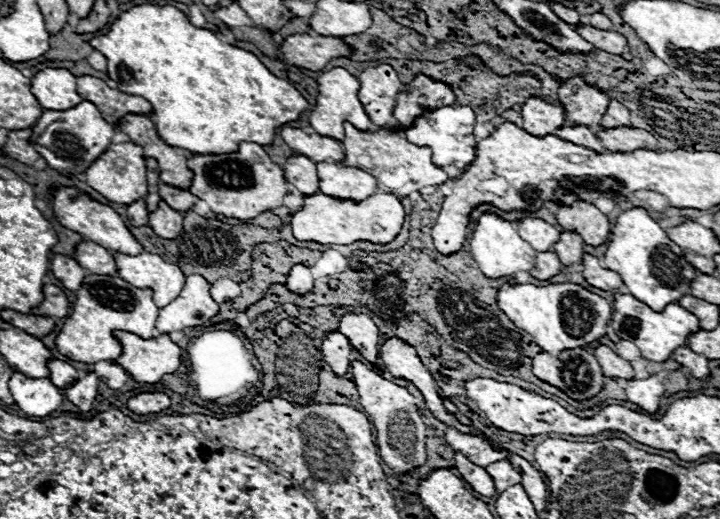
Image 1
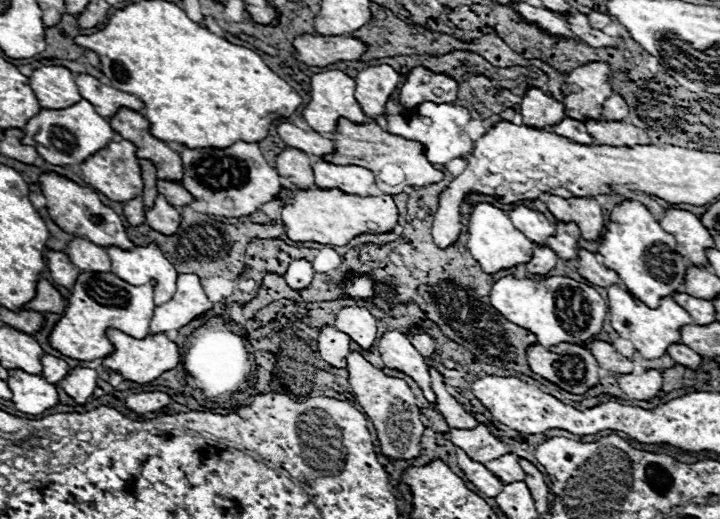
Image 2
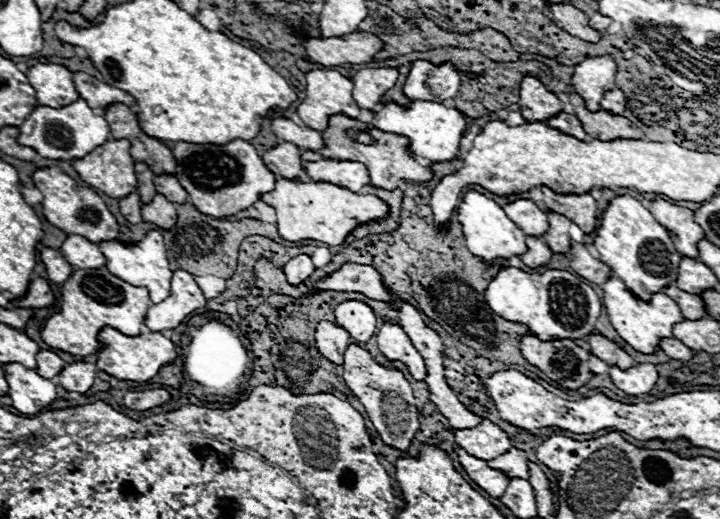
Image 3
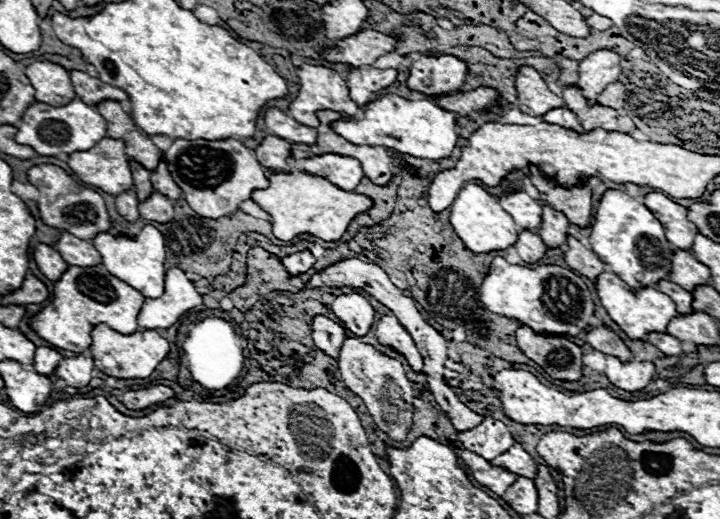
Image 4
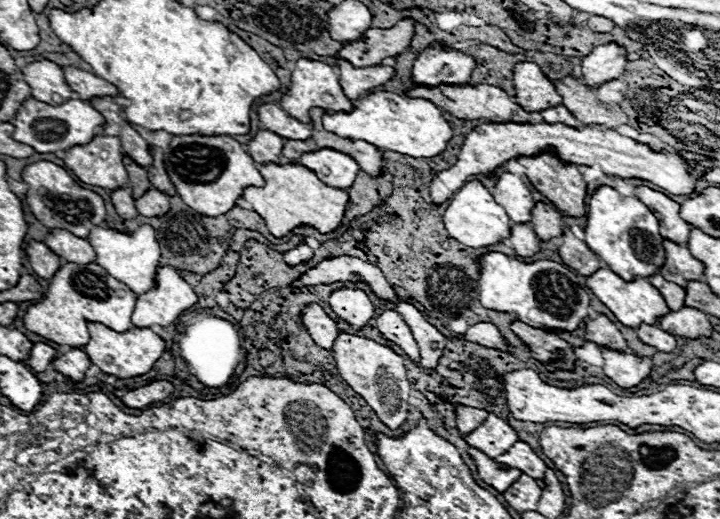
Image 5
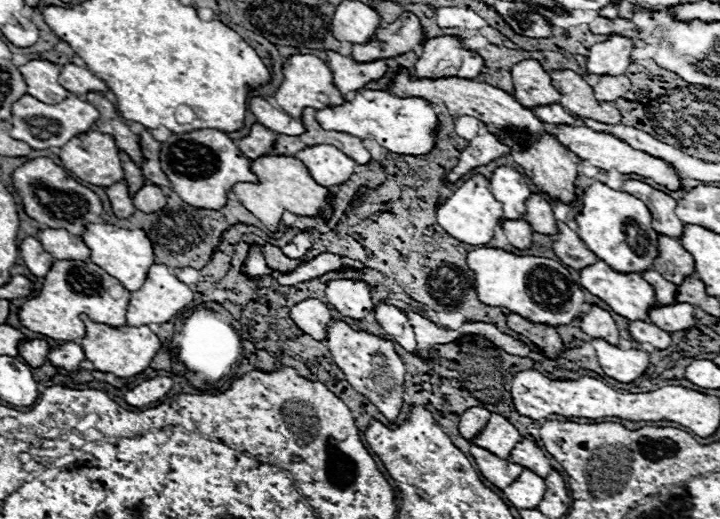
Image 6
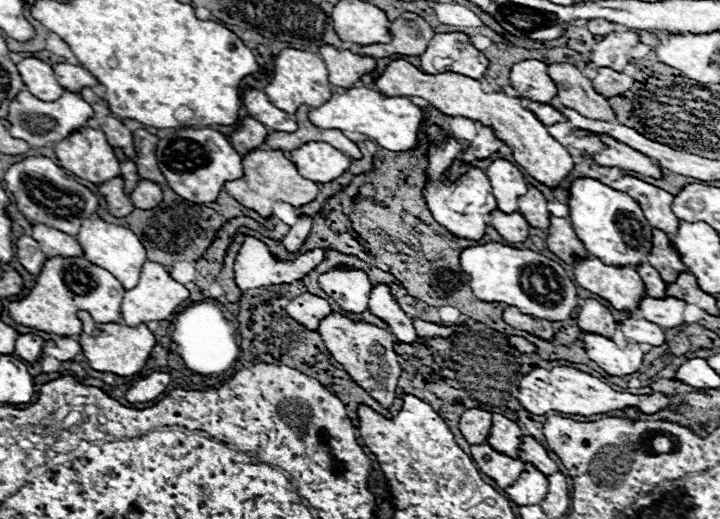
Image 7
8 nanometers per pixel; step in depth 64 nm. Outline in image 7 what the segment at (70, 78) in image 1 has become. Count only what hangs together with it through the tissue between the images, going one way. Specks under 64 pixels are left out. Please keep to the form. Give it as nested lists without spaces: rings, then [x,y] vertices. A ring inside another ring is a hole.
[[[24,58],[16,66],[18,66],[18,72],[20,72],[26,88],[40,100],[52,102],[62,96],[64,88],[56,82],[56,76],[54,76],[54,70],[50,64],[42,62],[38,58]]]

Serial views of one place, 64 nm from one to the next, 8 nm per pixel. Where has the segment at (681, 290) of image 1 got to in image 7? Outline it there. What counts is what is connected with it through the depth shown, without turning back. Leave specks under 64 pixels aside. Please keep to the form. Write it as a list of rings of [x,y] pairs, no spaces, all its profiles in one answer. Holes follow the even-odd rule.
[[[576,178],[568,186],[568,212],[572,228],[590,256],[614,266],[638,266],[646,262],[652,248],[652,230],[642,208],[628,194],[594,178]]]

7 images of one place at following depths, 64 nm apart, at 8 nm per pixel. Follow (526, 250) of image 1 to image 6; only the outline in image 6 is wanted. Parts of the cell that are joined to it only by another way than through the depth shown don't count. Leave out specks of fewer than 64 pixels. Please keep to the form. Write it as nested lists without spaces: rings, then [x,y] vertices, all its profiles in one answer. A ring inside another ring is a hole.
[[[472,174],[472,178],[462,182],[460,188],[450,198],[436,204],[438,224],[456,240],[474,246],[486,244],[494,236],[494,228],[500,226],[502,218],[504,218],[502,204],[492,196],[490,182],[482,174]]]

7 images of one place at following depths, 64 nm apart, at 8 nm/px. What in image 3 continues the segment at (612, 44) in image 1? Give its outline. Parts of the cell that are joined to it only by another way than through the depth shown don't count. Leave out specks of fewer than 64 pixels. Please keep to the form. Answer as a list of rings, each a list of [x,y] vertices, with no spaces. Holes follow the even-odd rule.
[[[546,4],[548,12],[552,14],[554,22],[568,32],[570,36],[578,36],[580,40],[600,40],[600,34],[588,26],[588,16],[584,16],[578,8],[570,4]]]

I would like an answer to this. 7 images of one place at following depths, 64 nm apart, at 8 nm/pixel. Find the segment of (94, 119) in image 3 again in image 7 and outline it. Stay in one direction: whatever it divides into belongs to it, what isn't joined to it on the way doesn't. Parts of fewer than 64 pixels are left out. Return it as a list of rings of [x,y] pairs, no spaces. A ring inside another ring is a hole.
[[[28,90],[18,92],[18,96],[10,102],[8,116],[6,120],[10,122],[10,134],[18,136],[20,140],[26,140],[30,146],[46,146],[46,144],[56,144],[64,140],[68,134],[74,130],[86,126],[86,120],[94,114],[92,106],[84,102],[78,94],[74,92],[64,92],[58,100],[54,102],[44,102],[32,96]]]

